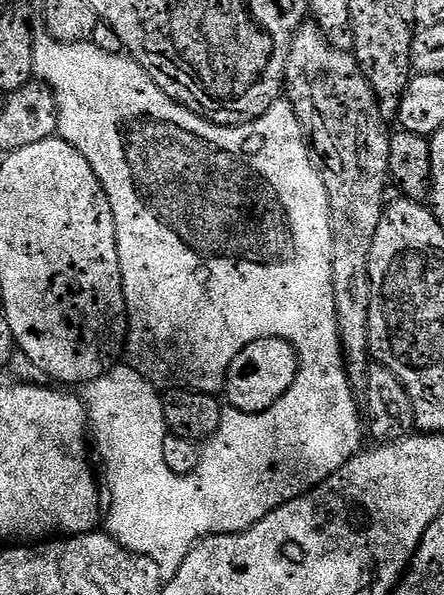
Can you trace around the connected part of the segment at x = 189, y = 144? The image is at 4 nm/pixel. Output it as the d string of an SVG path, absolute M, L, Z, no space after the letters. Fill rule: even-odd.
M39 35L34 41L34 76L53 93L54 103L60 113L57 135L76 150L80 150L80 154L84 154L96 178L102 183L106 200L110 203L114 215L114 237L118 247L120 300L122 296L126 303L126 324L130 327L126 332L126 352L130 355L135 370L139 372L132 368L114 368L111 372L110 369L103 371L101 376L89 381L84 388L86 419L92 433L93 447L94 444L98 447L98 456L102 459L102 472L106 475L104 488L105 491L106 488L110 491L110 505L107 508L105 505L104 508L105 531L119 546L133 552L135 557L143 561L151 560L154 564L163 564L167 570L173 570L182 563L182 557L199 538L245 532L256 521L264 519L276 506L275 502L281 501L287 495L285 492L297 476L308 475L310 468L339 469L347 458L363 447L361 417L342 354L334 297L330 294L330 257L327 241L322 241L324 189L319 169L308 151L307 137L302 134L302 123L289 103L281 102L275 108L268 109L263 116L258 114L245 122L215 122L199 116L197 112L166 96L164 90L160 90L153 78L129 55L117 56L114 52L105 52L94 44L86 43L90 42L66 44L63 40L51 40L49 35ZM268 336L286 340L295 352L295 376L286 392L262 412L227 411L227 416L225 413L219 419L217 428L205 441L206 449L201 449L195 468L186 475L170 471L162 454L163 441L168 434L163 418L162 396L142 376L159 376L162 380L187 380L190 383L187 385L190 386L206 386L202 384L208 383L213 376L221 377L225 373L231 358L238 353L239 342L251 344L254 340L263 340Z

